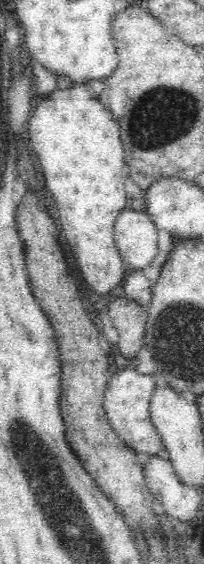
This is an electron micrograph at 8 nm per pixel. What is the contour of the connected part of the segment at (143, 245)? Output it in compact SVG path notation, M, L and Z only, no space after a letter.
M129 206L115 219L113 239L125 266L131 267L132 270L143 270L153 261L155 255L157 255L156 228L147 213L137 213Z

